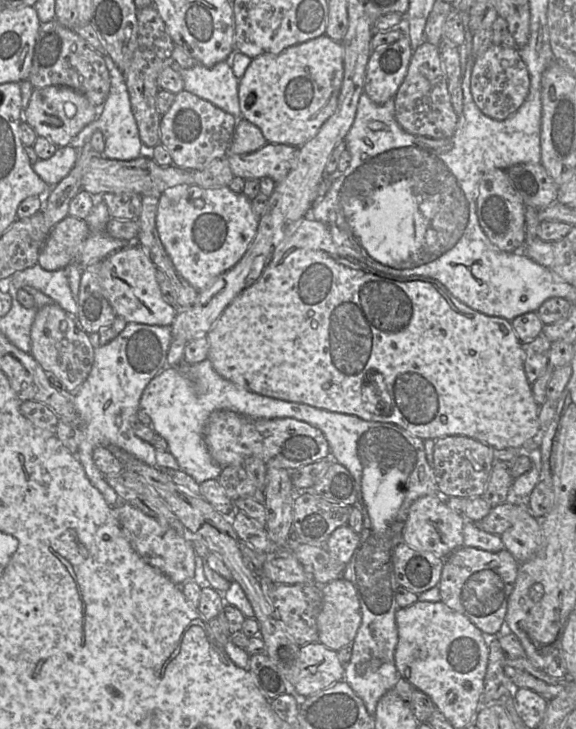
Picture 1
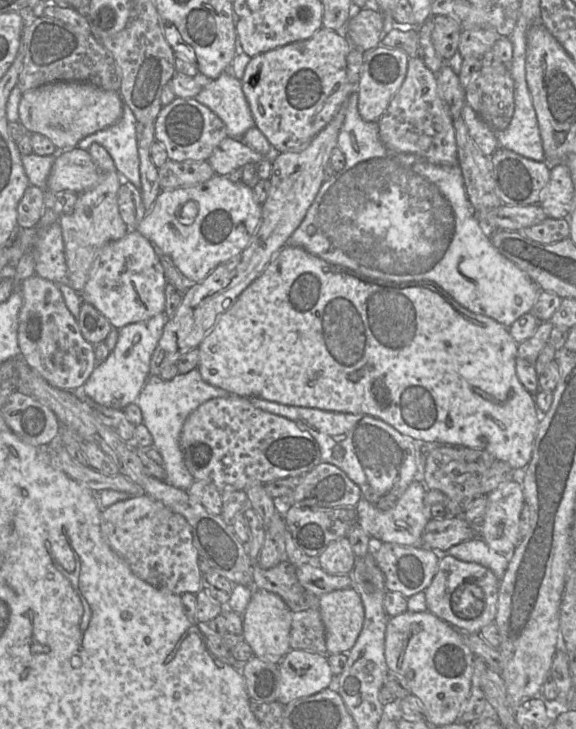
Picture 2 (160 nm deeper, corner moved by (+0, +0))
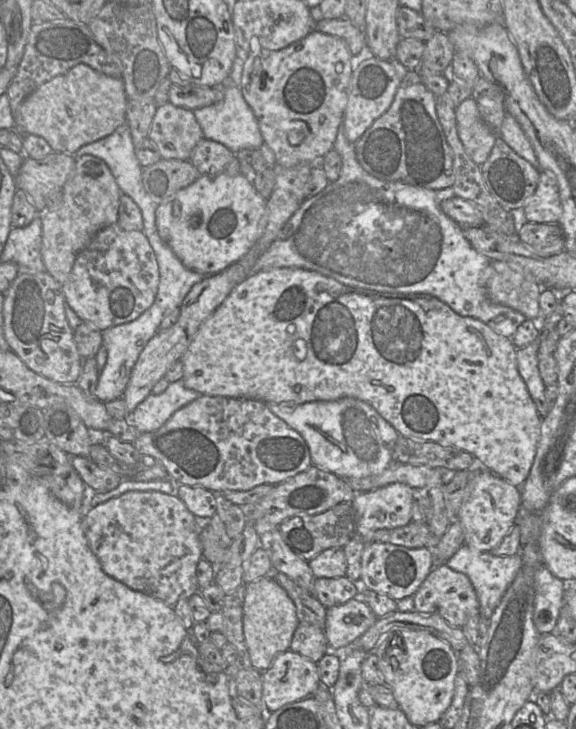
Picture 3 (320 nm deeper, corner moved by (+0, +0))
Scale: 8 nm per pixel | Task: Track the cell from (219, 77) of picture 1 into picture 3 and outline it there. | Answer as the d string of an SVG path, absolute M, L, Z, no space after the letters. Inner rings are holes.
M225 81L223 86L223 99L211 106L193 110L204 138L219 142L236 154L241 149L259 149L264 143L259 130L258 122L253 111L244 100L240 87L229 85Z

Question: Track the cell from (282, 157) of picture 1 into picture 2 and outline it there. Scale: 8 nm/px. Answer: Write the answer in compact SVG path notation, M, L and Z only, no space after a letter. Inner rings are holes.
M226 137L215 147L207 162L216 175L227 176L245 164L258 164L263 158L262 154L243 143L241 139Z

